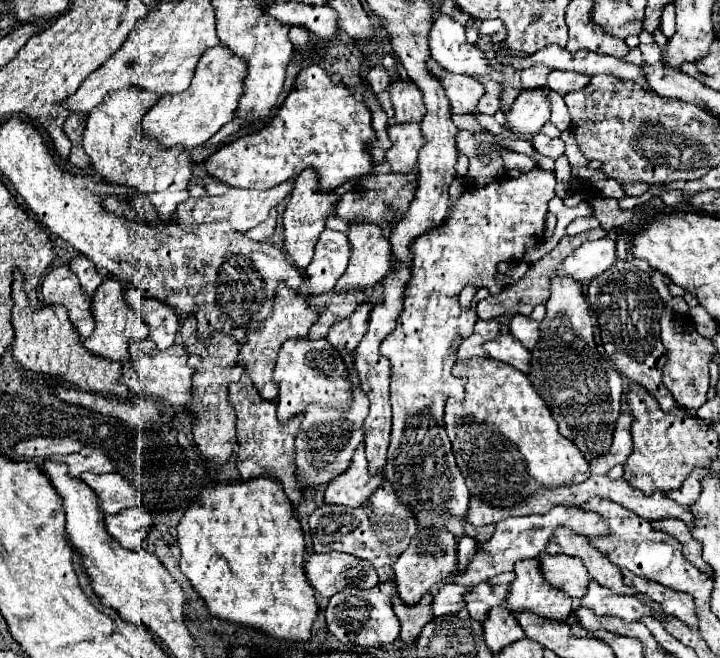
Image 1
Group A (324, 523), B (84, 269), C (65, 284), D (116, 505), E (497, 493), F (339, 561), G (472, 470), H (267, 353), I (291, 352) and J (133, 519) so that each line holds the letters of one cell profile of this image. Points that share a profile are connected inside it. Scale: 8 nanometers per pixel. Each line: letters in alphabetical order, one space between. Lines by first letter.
A
B
C
D
E G
F
H
I
J

